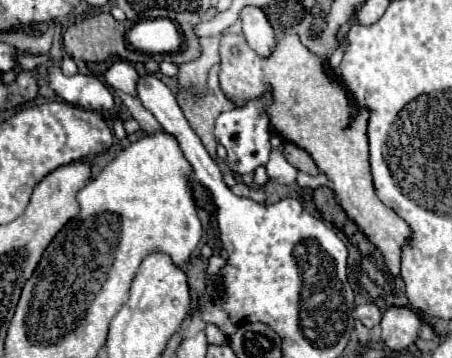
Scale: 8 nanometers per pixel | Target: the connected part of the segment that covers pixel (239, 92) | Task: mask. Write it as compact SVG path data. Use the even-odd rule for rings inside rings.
M227 33L221 37L219 83L225 97L237 107L249 103L249 99L257 99L265 87L273 91L273 103L269 105L271 131L313 157L319 171L329 177L331 189L349 219L359 225L367 239L383 253L389 271L397 275L399 253L409 237L409 225L375 195L367 147L369 107L357 107L353 103L349 91L333 75L325 59L307 49L297 33L283 35L269 57L257 55L249 43L245 43L243 35Z

